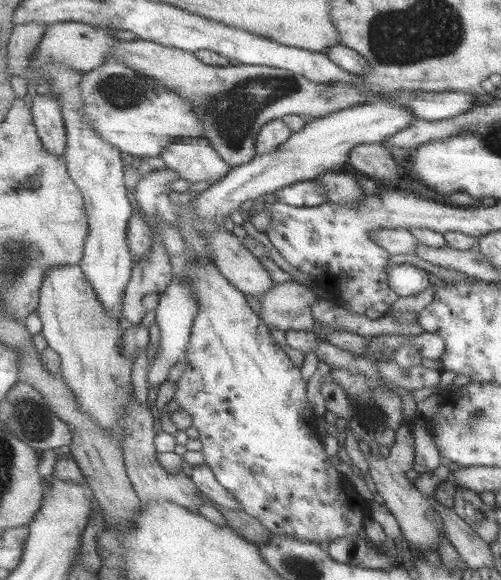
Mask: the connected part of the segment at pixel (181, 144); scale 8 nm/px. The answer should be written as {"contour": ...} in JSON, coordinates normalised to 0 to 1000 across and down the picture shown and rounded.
{"contour":[[[365,236],[337,248],[321,269],[331,286],[381,316],[403,310],[431,316],[463,288],[409,236]]]}

